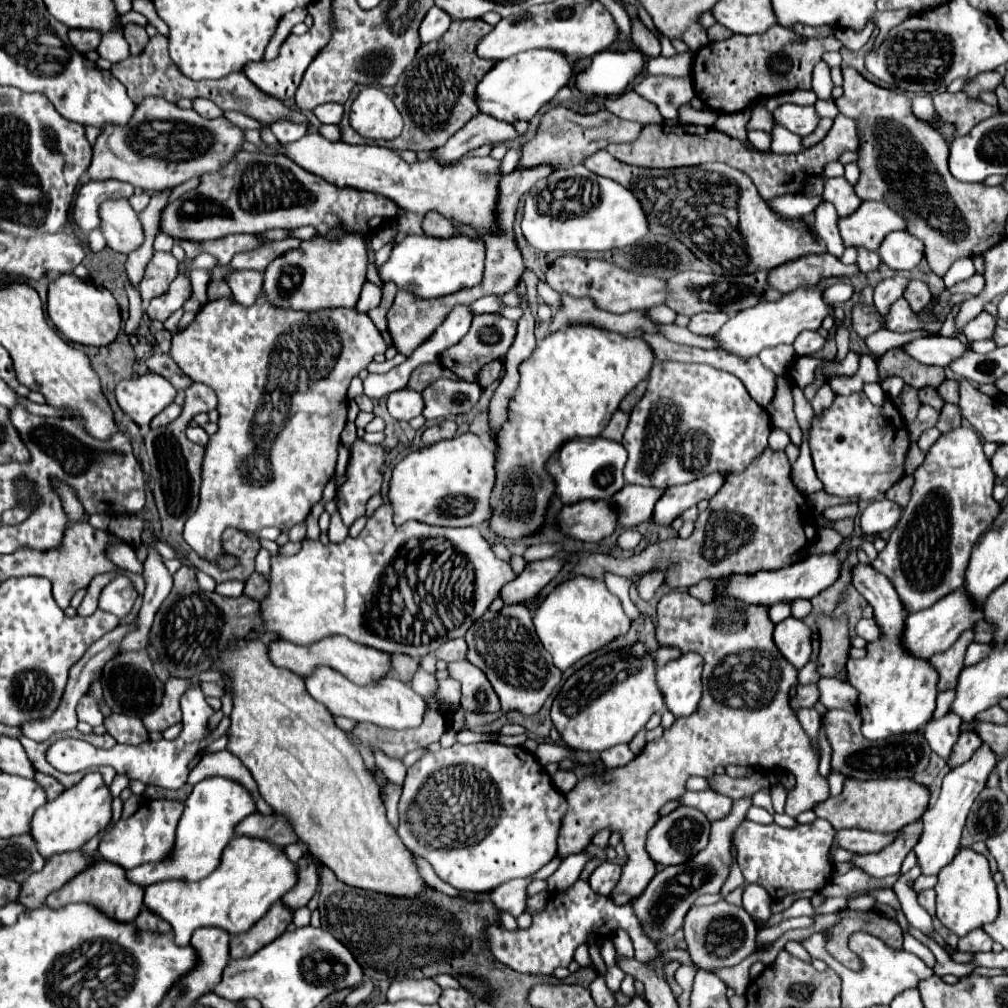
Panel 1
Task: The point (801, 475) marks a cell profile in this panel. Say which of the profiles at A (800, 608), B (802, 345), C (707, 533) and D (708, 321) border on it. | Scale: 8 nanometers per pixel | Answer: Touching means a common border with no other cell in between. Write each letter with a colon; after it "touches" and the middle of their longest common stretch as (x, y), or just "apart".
A: apart
B: apart
C: touches (795, 482)
D: apart

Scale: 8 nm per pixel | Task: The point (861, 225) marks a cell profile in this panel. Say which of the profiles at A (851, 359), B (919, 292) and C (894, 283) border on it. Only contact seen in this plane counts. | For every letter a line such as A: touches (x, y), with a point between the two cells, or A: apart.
A: apart
B: apart
C: apart

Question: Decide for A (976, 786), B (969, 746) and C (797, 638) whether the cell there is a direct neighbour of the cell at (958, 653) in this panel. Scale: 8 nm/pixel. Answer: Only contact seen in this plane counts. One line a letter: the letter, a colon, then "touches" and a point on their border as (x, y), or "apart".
A: apart
B: apart
C: apart

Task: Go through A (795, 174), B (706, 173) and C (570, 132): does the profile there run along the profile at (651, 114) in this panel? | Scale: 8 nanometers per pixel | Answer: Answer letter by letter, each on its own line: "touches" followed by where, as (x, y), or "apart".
A: touches (652, 123)
B: apart
C: touches (622, 118)

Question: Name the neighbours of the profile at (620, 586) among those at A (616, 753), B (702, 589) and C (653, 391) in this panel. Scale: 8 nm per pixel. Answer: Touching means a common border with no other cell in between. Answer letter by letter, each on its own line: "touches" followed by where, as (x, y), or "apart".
A: apart
B: apart
C: apart

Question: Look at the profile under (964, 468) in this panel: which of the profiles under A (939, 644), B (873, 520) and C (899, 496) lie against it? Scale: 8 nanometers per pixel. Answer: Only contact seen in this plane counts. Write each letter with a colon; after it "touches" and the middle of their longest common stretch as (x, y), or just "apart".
A: touches (937, 600)
B: touches (898, 519)
C: touches (911, 491)

